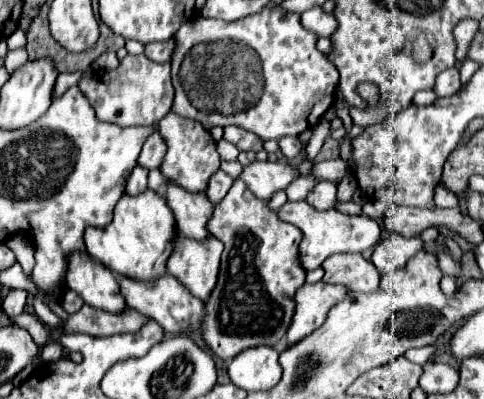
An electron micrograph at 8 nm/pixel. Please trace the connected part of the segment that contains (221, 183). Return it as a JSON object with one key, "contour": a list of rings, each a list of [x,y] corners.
{"contour":[[[223,170],[215,172],[215,174],[211,176],[209,188],[207,188],[207,198],[211,200],[211,204],[219,204],[219,202],[225,198],[225,194],[229,192],[231,184],[233,184],[233,178],[231,178],[229,174],[225,174]]]}

